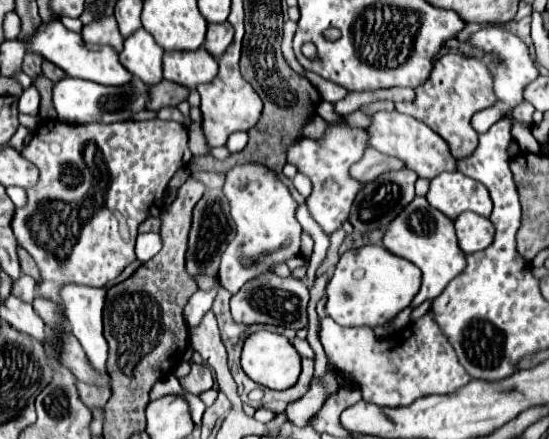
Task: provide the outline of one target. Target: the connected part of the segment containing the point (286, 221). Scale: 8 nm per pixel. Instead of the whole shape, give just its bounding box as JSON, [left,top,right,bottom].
[218,164,302,294]

